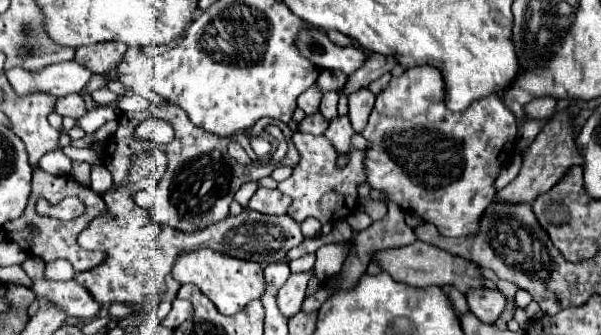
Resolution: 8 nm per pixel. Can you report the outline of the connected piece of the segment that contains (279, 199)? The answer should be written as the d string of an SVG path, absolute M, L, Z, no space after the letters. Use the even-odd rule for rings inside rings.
M259 187L257 193L249 201L249 209L259 211L263 215L287 215L287 209L291 205L291 199L277 189L265 189Z

